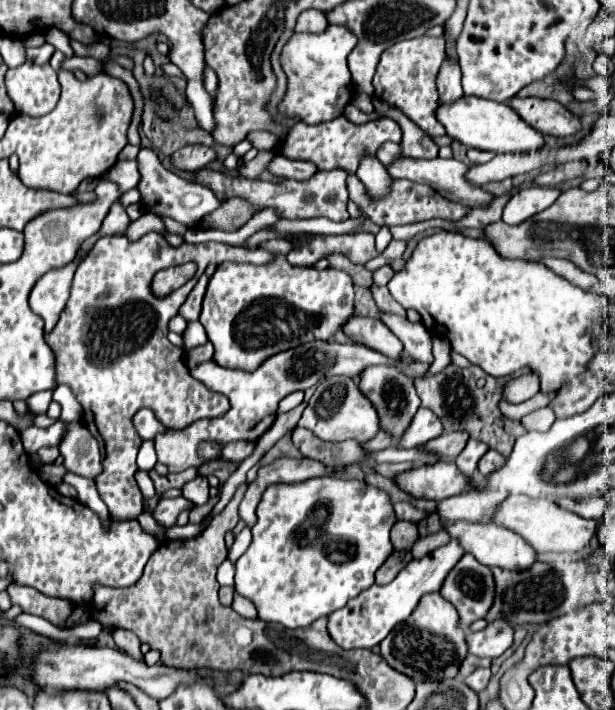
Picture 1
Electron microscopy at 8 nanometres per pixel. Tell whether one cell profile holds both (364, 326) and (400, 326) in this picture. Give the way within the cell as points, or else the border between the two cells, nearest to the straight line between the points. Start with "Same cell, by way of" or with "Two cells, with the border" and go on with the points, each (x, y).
Two cells, with the border (380, 318), (388, 326), (388, 329), (402, 341), (408, 359)

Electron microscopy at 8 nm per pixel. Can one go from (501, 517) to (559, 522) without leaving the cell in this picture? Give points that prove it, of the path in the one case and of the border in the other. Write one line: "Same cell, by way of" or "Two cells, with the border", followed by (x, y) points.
Same cell, by way of (554, 518)

